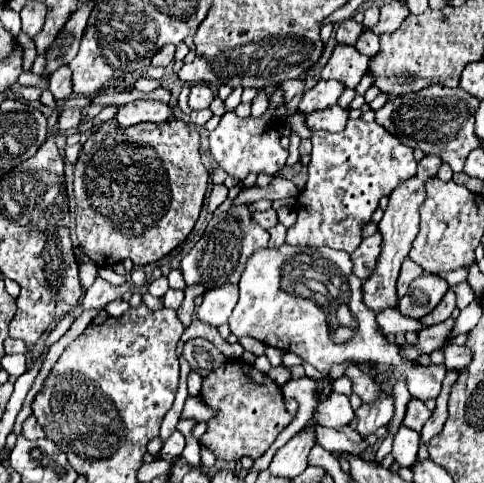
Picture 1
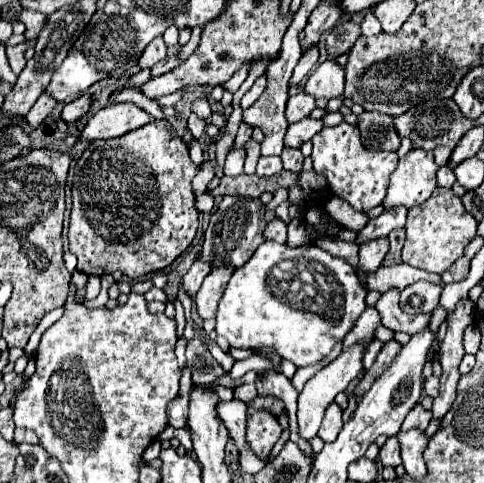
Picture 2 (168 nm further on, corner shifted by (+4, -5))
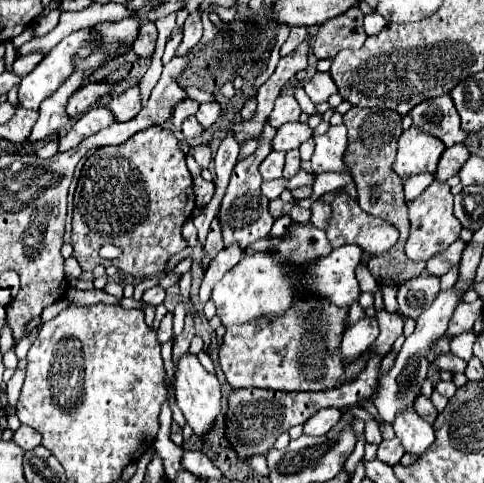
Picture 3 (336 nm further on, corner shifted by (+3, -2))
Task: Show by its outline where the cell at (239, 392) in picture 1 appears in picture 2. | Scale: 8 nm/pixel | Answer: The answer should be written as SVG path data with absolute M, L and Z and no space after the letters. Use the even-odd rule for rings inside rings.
M258 411L248 419L248 443L252 445L254 453L260 459L268 459L272 453L274 443L280 439L282 429L278 425L278 419L266 411Z

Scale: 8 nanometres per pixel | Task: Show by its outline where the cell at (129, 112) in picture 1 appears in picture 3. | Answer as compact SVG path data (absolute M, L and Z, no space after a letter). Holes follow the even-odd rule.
M107 106L93 108L93 110L89 110L87 114L83 114L63 138L59 138L59 150L65 152L65 150L69 150L69 148L75 148L81 140L89 138L91 134L95 134L95 132L99 132L99 130L103 130L103 128L113 126L115 122L117 122L117 120L115 120L113 112L111 112Z

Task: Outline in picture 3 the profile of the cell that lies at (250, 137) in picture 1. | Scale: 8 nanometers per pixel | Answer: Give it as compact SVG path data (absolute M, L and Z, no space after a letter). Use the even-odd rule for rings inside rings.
M271 152L263 162L261 162L261 176L263 180L275 180L281 178L285 166L285 154L283 152Z

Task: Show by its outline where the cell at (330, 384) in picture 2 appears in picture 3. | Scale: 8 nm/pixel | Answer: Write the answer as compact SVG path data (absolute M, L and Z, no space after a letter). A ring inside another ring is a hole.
M363 318L351 328L345 330L343 340L341 340L341 356L345 364L351 364L359 360L359 356L367 354L371 344L379 336L379 326L375 318Z

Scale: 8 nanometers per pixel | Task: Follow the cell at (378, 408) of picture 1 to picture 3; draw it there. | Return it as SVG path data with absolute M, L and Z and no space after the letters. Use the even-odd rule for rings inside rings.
M453 288L447 292L439 292L439 296L435 298L435 304L431 304L431 308L427 308L427 312L423 312L423 316L417 318L417 328L411 336L405 338L405 344L397 352L393 366L379 376L377 392L373 394L375 396L375 408L377 408L377 418L375 418L377 424L379 424L379 420L383 420L383 424L393 424L395 416L399 412L407 410L415 402L415 398L421 394L421 386L425 382L427 368L429 368L429 352L445 336L451 314L457 308L457 304L459 304L459 296Z

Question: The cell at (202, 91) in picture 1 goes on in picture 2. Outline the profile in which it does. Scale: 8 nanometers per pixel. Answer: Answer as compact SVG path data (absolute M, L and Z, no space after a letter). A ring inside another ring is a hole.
M196 99L194 103L192 103L192 111L200 117L200 119L208 119L210 115L212 115L212 109L210 109L210 103L206 101L206 99Z

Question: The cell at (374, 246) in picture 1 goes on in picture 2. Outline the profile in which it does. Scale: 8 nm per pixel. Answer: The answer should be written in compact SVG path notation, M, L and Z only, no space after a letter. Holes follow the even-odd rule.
M378 237L360 245L360 269L364 273L376 271L388 253L388 237Z

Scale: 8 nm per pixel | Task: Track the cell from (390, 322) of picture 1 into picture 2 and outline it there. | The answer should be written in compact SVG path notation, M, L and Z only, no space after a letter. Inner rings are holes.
M368 307L360 317L358 317L358 323L352 327L352 331L346 335L346 339L343 339L342 350L351 347L360 341L372 341L374 339L374 329L380 325L380 315L374 307Z

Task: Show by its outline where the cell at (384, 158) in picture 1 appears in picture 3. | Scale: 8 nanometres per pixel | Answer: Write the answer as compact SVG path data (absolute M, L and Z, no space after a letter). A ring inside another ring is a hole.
M345 124L331 126L325 134L315 136L315 152L311 158L313 172L341 172L341 174L351 174L349 166L345 164L345 154L347 154L347 128Z

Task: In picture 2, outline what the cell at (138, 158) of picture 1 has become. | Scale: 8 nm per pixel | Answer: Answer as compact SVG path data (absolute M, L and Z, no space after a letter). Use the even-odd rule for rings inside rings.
M166 119L150 121L148 125L116 139L92 141L76 163L72 185L74 205L70 215L70 253L78 257L76 269L86 275L122 271L126 277L138 279L168 267L190 247L198 229L192 191L192 177L196 171L198 165L190 161L188 145L174 133Z

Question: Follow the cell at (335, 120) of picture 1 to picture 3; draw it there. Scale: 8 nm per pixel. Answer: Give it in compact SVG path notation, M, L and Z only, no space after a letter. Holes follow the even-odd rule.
M287 122L283 124L273 140L273 150L283 150L289 152L293 148L299 148L301 142L309 140L313 136L313 130L309 128L309 124L303 122Z

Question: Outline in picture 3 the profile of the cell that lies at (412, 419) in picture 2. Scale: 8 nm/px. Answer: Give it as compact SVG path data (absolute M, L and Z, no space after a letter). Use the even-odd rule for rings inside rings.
M423 394L415 400L415 412L417 412L425 422L429 422L429 424L433 424L435 418L437 418L437 410L435 410L435 406L433 406L431 400L425 398Z

